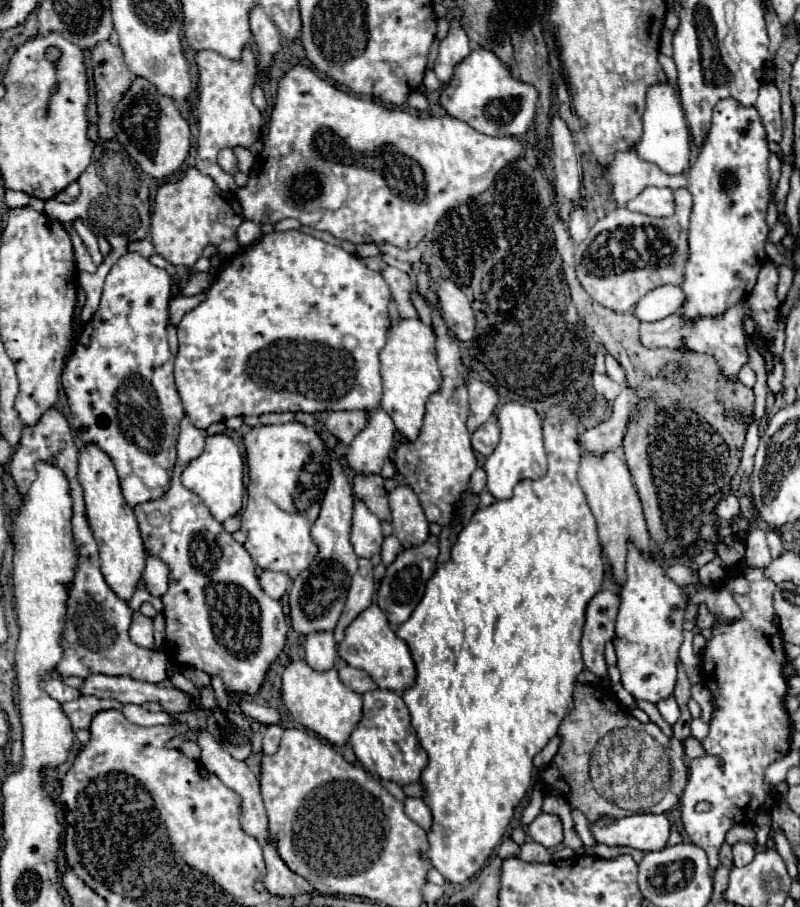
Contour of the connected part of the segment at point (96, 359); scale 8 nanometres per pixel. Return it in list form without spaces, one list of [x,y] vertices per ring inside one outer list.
[[[125,253],[109,271],[107,279],[105,279],[105,287],[103,287],[103,297],[101,297],[101,305],[95,311],[95,315],[91,317],[91,321],[83,327],[83,331],[79,333],[77,345],[73,349],[73,355],[69,359],[69,363],[63,369],[63,389],[71,407],[71,415],[73,415],[73,429],[77,433],[77,437],[83,443],[97,443],[113,461],[117,475],[121,479],[121,489],[123,489],[123,497],[125,501],[135,507],[137,503],[145,503],[151,499],[159,499],[167,489],[169,489],[169,481],[171,481],[171,473],[173,473],[173,465],[175,465],[175,437],[179,433],[179,421],[183,419],[183,405],[181,399],[177,395],[175,389],[175,381],[173,381],[173,361],[175,357],[169,351],[167,345],[167,325],[169,325],[169,299],[171,299],[171,277],[167,271],[157,269],[155,265],[151,265],[145,257],[141,257],[139,253]]]

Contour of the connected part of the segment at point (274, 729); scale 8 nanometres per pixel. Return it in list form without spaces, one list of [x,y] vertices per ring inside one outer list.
[[[269,725],[263,737],[263,753],[275,753],[279,747],[281,735],[283,735],[283,729],[279,725]]]

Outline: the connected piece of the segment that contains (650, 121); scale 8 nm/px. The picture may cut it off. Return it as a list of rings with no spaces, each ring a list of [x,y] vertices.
[[[667,79],[657,81],[657,85],[651,85],[647,89],[647,107],[643,113],[643,135],[637,143],[631,145],[629,151],[637,153],[643,161],[655,163],[665,173],[681,173],[689,167],[689,127],[685,121],[685,113],[681,107],[681,97],[675,85],[671,85]]]

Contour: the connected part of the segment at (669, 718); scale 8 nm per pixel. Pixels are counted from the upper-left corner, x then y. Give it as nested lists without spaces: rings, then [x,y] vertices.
[[[673,697],[661,699],[661,701],[657,703],[657,709],[659,709],[659,713],[663,715],[663,719],[665,719],[669,725],[673,725],[673,723],[679,719],[679,715],[681,715],[679,705],[677,705],[677,701],[675,701]]]

